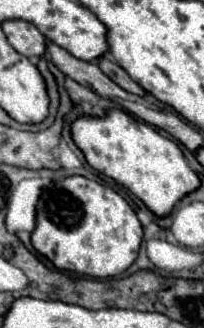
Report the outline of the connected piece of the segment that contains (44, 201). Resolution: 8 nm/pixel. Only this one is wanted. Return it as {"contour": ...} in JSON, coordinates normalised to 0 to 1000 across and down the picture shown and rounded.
{"contour":[[[348,537],[240,561],[181,616],[181,689],[152,744],[289,823],[466,848],[544,848],[613,829],[672,787],[701,689],[662,640],[554,573],[407,537]]]}

